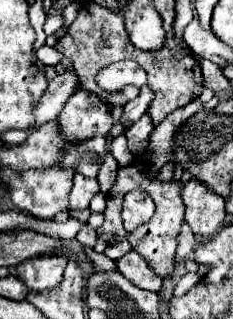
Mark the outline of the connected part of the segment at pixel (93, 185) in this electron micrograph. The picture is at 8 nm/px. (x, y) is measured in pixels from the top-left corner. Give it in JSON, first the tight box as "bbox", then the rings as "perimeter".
{"bbox":[68,173,100,209],"perimeter":[[[80,173],[74,175],[74,187],[68,195],[70,209],[88,209],[90,199],[100,191],[100,185],[96,179],[88,179]]]}

